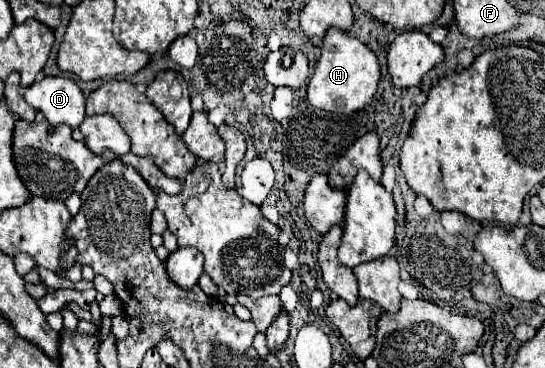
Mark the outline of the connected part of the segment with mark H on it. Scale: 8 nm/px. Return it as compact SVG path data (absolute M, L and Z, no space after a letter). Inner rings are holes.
M330 32L326 34L326 40L322 44L322 54L316 62L314 76L308 84L308 102L314 108L352 116L354 112L368 106L376 94L380 82L380 66L376 60L376 54L364 46L358 38L346 34L346 32Z

